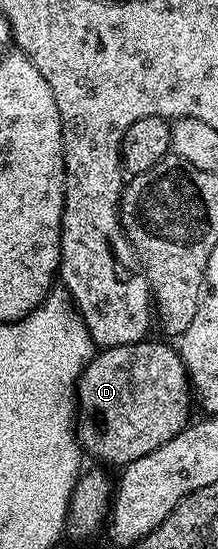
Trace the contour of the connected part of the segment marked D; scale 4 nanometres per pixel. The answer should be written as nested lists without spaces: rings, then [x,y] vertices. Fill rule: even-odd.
[[[145,339],[133,345],[119,345],[113,349],[101,348],[77,381],[78,426],[77,441],[83,452],[100,459],[105,466],[123,467],[150,455],[162,443],[170,443],[174,435],[188,428],[194,409],[194,390],[179,352],[160,341]]]

